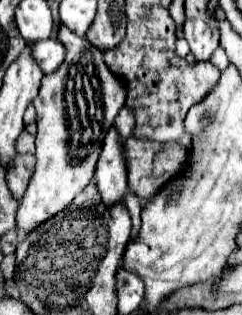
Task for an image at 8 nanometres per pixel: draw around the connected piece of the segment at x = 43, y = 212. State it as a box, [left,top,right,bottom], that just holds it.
[16,25,126,235]

